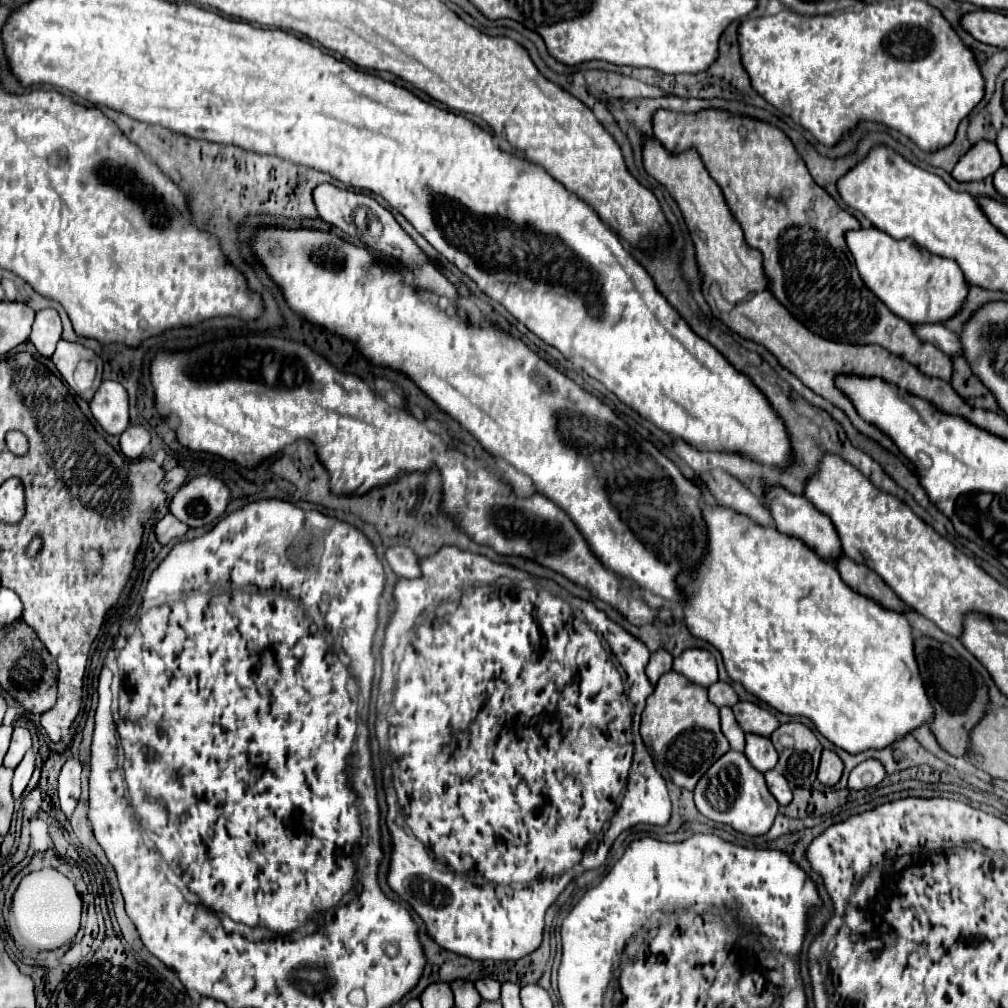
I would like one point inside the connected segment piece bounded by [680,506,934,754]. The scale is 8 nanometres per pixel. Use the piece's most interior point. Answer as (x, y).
(790, 631)

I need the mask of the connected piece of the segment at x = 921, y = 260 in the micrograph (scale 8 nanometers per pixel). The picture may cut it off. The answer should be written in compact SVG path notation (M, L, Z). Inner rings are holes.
M860 228L846 232L846 244L866 286L892 312L912 324L942 322L954 316L966 298L966 278L958 264L918 248L914 240L894 240L878 228Z

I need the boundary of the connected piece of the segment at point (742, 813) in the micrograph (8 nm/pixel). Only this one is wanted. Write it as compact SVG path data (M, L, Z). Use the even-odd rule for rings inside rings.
M728 750L698 780L694 788L694 802L706 818L718 824L730 824L734 830L748 836L766 834L778 814L778 802L766 788L764 774L758 772L742 752L736 750Z

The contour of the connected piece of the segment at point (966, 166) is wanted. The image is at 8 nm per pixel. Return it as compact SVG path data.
M980 140L958 160L958 164L952 170L952 176L958 182L982 180L986 176L992 176L1000 166L1002 166L1002 158L996 144L988 140Z

